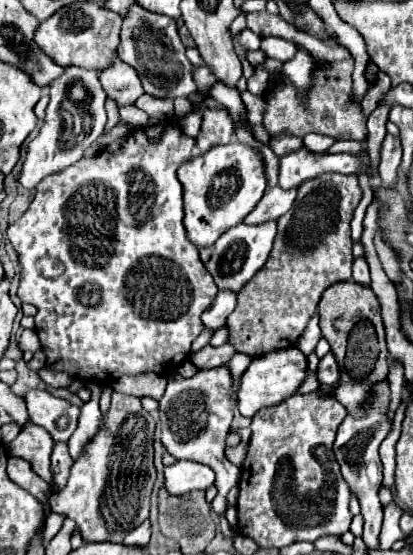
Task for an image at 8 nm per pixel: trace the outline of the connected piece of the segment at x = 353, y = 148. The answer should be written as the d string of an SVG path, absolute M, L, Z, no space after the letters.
M334 142L334 146L330 146L328 154L334 152L360 152L364 148L364 142Z

